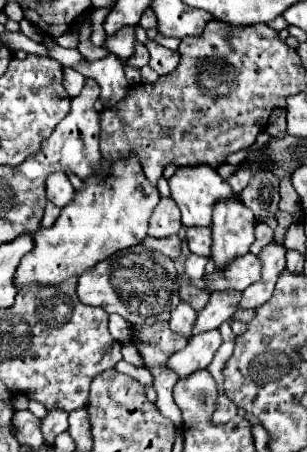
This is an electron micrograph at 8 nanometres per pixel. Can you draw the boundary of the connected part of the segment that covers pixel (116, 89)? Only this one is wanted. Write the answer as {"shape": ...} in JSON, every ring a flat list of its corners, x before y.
{"shape":[[109,53,101,61,83,63,83,65,77,65,75,69,83,77,95,79,99,83,99,87,101,87,103,105,111,105,111,103,123,99,127,95,127,91,129,91,129,83,125,79,123,67,125,67,125,63,117,55]]}

